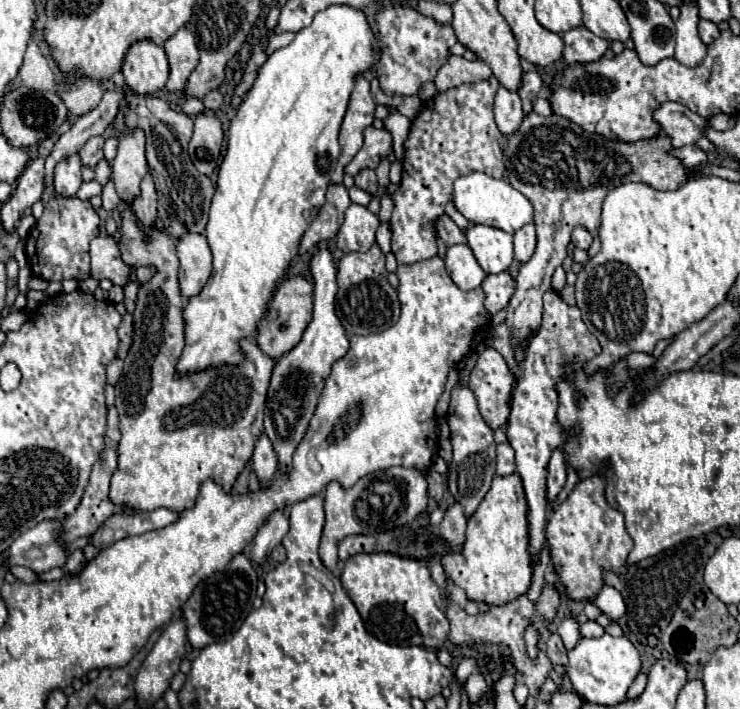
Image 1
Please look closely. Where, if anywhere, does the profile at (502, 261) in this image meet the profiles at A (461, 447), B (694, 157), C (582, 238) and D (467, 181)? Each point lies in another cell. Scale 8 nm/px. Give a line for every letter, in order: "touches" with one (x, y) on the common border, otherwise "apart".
A: apart
B: apart
C: apart
D: touches (492, 227)

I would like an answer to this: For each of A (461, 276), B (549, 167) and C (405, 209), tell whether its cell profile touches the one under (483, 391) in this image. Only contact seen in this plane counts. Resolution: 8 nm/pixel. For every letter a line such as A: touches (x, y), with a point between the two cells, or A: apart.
A: apart
B: touches (506, 364)
C: apart

